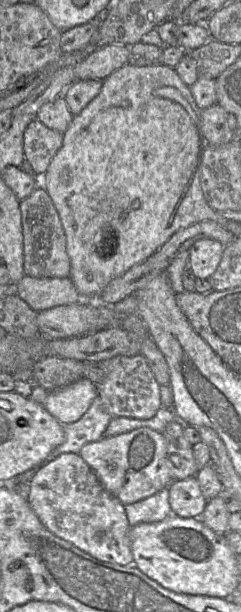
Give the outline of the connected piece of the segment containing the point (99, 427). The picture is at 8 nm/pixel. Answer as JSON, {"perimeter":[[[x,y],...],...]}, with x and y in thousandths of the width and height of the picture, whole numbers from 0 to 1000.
{"perimeter":[[[402,647],[324,688],[257,693],[270,721],[195,747],[187,757],[257,740],[328,740],[353,725],[415,719],[465,683]]]}

